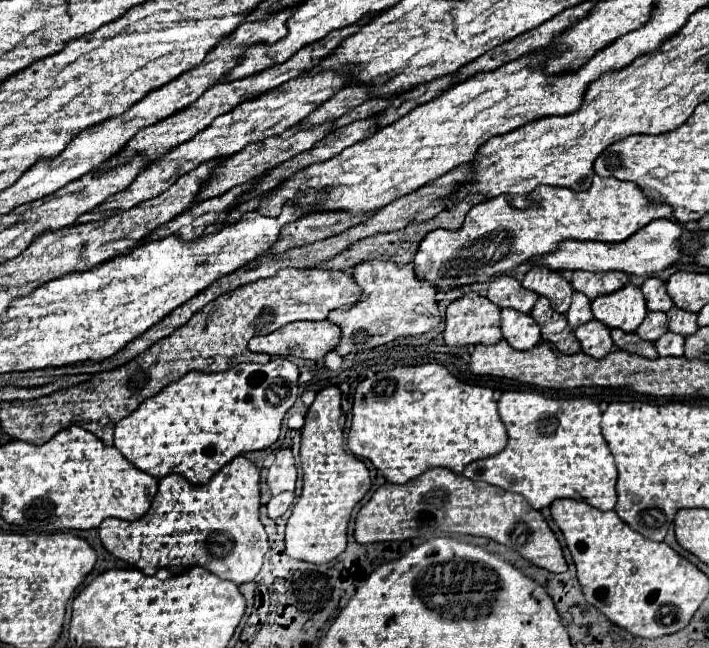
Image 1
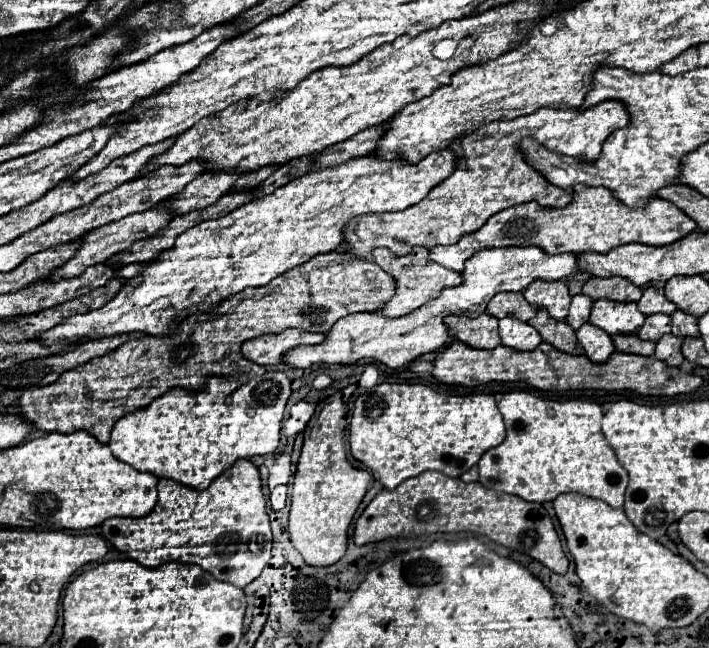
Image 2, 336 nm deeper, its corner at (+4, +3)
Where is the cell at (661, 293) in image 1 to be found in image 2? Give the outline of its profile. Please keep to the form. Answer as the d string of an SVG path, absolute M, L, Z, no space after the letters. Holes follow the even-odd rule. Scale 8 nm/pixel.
M655 287L643 289L643 297L637 301L637 307L643 315L653 315L653 313L665 313L671 315L677 307Z

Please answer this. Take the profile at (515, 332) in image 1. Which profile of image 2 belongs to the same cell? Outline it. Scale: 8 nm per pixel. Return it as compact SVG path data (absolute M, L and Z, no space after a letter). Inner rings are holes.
M515 317L499 319L499 335L503 345L517 351L531 351L543 341L541 335L529 323L519 321Z

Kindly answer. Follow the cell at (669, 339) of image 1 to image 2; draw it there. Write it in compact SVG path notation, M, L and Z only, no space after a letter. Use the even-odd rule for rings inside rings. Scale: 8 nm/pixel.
M665 335L665 337L661 337L661 339L657 341L655 357L667 361L667 363L673 365L673 367L679 367L679 365L685 361L685 357L683 357L683 353L681 353L681 341L683 341L683 339L681 339L681 337L675 337L675 335Z

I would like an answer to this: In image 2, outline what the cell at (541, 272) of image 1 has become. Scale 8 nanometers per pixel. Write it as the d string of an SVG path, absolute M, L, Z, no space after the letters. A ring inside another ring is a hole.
M533 281L525 289L525 299L535 305L535 307L545 307L551 317L555 319L565 319L569 311L569 301L567 301L567 285L563 281Z

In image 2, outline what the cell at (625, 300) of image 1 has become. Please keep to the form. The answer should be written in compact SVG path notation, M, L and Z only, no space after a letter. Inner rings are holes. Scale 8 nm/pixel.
M599 299L593 303L589 323L607 331L609 335L615 333L635 333L645 323L645 315L639 313L635 303L619 303L609 299Z

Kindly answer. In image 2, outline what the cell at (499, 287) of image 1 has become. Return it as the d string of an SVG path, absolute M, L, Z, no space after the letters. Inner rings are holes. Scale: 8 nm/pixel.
M497 293L487 305L487 313L495 315L497 319L511 315L519 321L529 321L535 317L537 309L525 301L523 293Z

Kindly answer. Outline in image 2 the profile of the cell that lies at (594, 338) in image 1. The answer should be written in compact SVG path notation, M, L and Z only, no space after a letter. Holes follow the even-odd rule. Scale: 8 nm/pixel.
M585 323L577 329L577 339L581 343L581 347L585 349L585 355L593 361L593 363L603 363L609 359L609 355L615 351L615 345L609 337L609 333L605 333L603 329Z

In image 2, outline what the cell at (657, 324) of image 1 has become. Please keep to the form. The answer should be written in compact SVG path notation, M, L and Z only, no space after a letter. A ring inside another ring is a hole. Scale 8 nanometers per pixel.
M649 315L645 319L645 325L637 331L641 339L647 341L659 341L663 335L671 333L671 317L669 315Z

